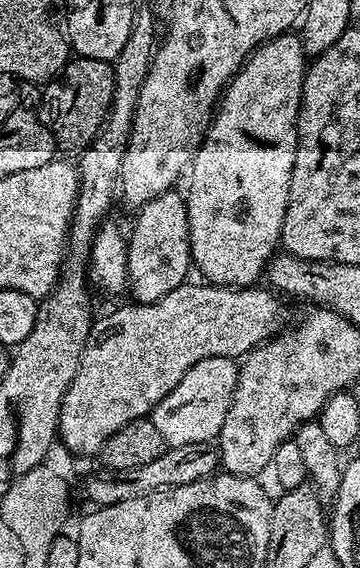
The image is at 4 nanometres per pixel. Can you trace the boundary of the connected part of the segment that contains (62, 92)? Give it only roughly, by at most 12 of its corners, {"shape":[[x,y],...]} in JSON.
{"shape":[[72,58],[37,107],[60,152],[82,152],[111,111],[115,69]]}

